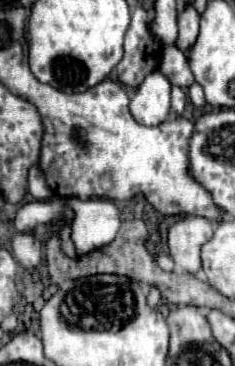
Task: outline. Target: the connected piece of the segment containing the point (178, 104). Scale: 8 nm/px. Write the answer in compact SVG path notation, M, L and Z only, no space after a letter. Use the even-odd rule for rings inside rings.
M173 85L173 87L171 87L171 109L173 109L177 115L181 115L183 109L185 109L185 103L187 103L187 93L185 93L185 89Z

